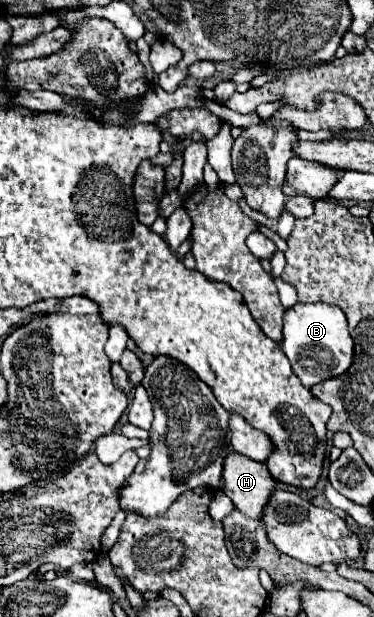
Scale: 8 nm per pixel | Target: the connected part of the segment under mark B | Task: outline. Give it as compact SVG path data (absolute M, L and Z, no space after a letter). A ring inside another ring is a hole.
M315 302L295 304L283 316L283 352L289 358L293 372L303 386L311 388L317 382L343 374L353 360L353 340L347 332L347 320L339 306Z

